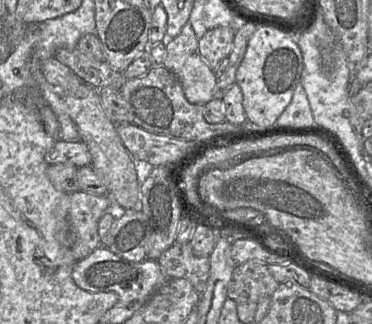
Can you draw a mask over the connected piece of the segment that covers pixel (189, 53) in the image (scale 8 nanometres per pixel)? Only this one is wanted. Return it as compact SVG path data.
M187 22L178 36L167 40L163 67L176 75L189 103L204 105L213 99L214 70L199 53L199 38Z

